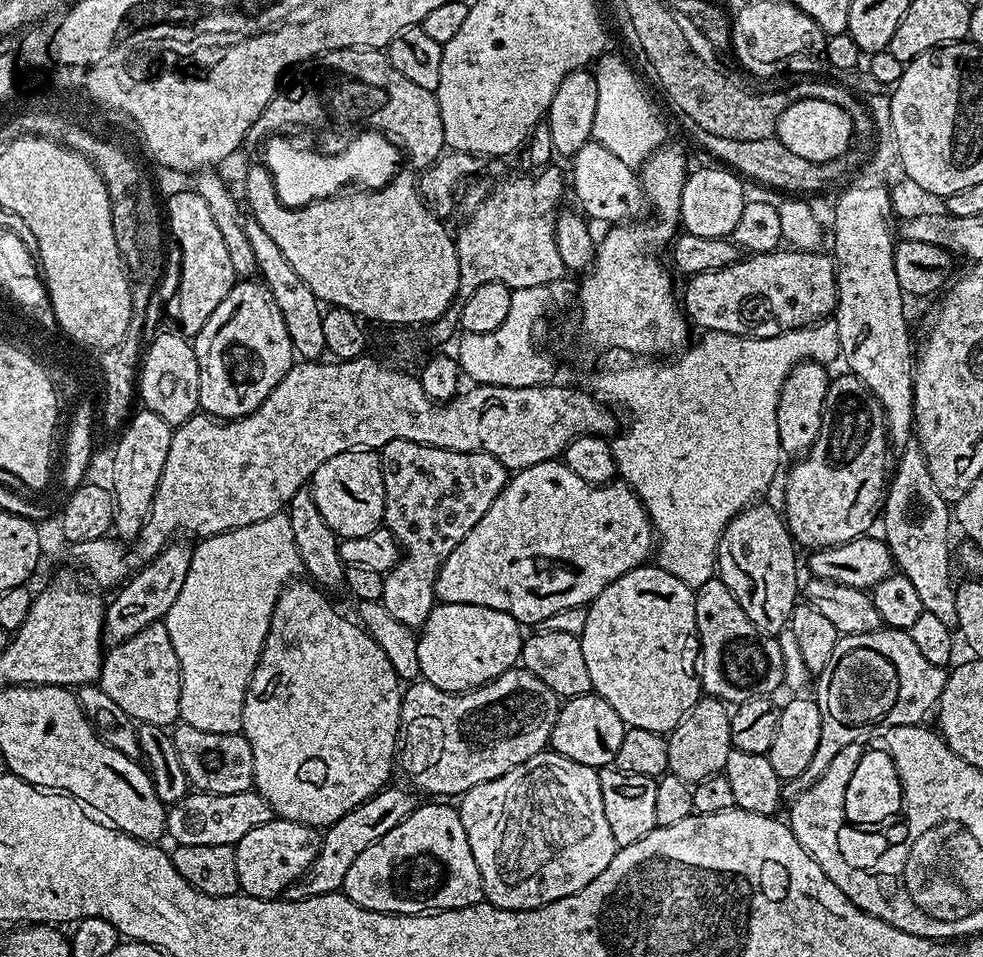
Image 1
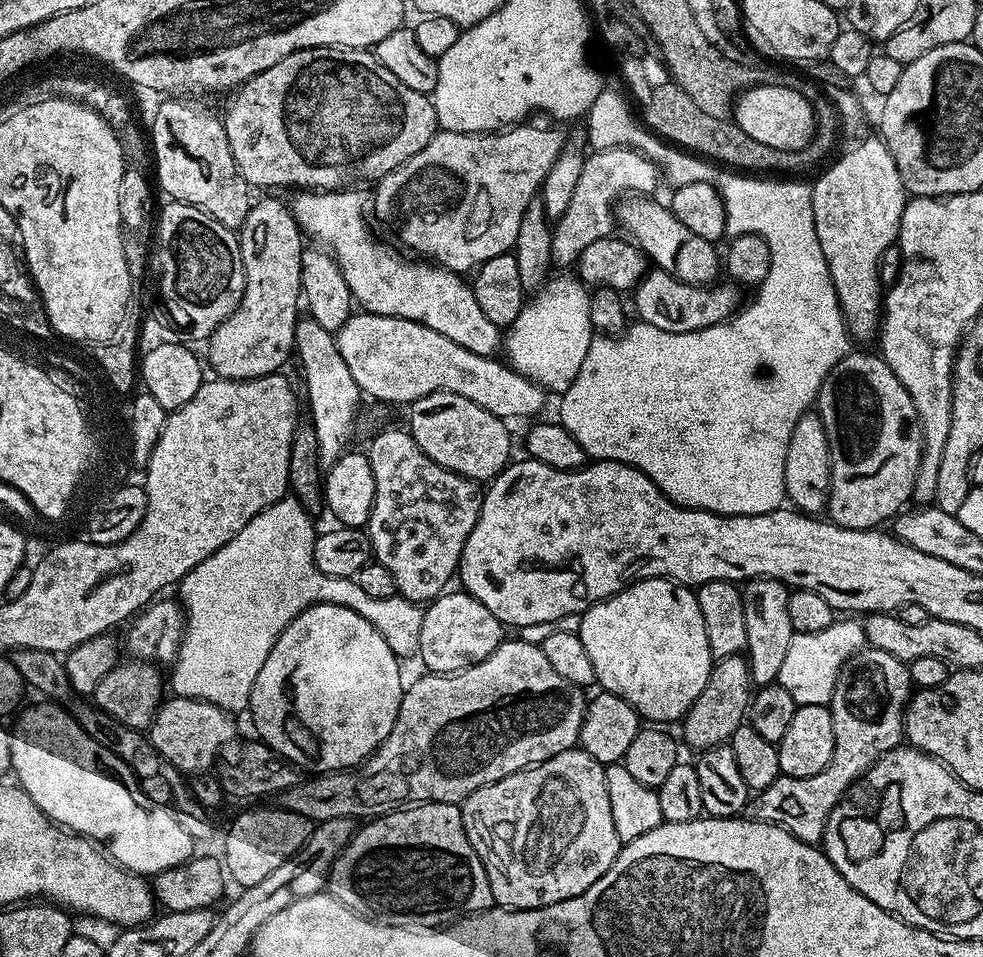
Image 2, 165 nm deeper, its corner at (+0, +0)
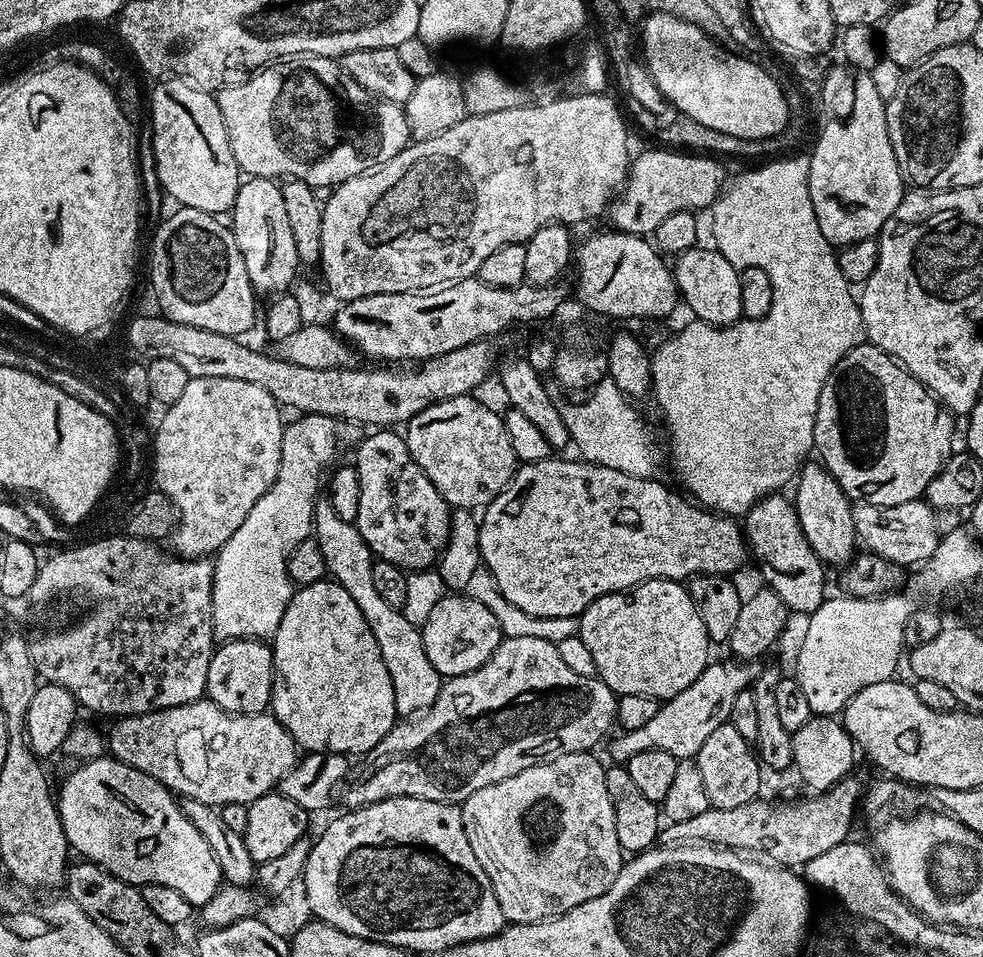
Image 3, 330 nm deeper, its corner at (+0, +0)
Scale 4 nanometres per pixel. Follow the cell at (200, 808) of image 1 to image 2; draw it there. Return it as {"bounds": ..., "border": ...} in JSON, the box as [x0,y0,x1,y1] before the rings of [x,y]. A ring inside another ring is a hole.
{"bounds":[274,638,586,822],"border":[[[519,638],[505,639],[482,662],[471,664],[460,672],[446,672],[443,674],[424,674],[421,680],[409,683],[404,689],[404,696],[400,699],[398,718],[394,722],[394,730],[381,743],[380,747],[364,761],[359,767],[349,768],[342,772],[326,772],[315,778],[301,779],[294,786],[287,788],[285,792],[277,792],[274,800],[279,807],[290,810],[299,816],[305,816],[310,822],[329,820],[330,818],[375,818],[387,816],[397,806],[408,806],[413,802],[431,802],[434,804],[459,805],[474,790],[478,790],[487,784],[498,782],[515,772],[521,772],[523,768],[530,768],[533,764],[541,764],[558,754],[562,754],[568,748],[577,747],[584,721],[584,709],[586,707],[586,692],[579,684],[572,684],[554,666],[550,666],[543,647],[539,644],[531,644]]]}

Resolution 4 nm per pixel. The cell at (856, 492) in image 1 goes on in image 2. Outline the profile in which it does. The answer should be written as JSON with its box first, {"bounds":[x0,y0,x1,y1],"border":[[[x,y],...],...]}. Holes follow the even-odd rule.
{"bounds":[818,351,924,528],"border":[[[849,351],[836,363],[834,370],[830,370],[818,397],[818,415],[826,426],[832,463],[832,488],[828,492],[826,516],[831,523],[843,528],[876,528],[883,525],[880,524],[883,520],[891,521],[907,505],[904,503],[912,500],[914,478],[922,458],[924,439],[918,410],[914,410],[906,386],[898,382],[884,357],[872,352]]]}

